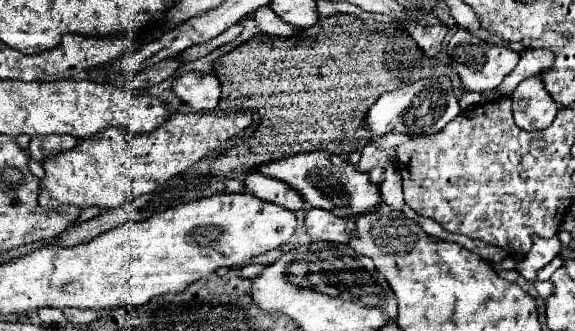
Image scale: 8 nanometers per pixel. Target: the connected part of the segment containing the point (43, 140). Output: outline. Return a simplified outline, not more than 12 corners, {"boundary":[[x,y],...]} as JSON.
{"boundary":[[69,134],[33,136],[29,156],[41,162],[45,156],[77,146]]}

